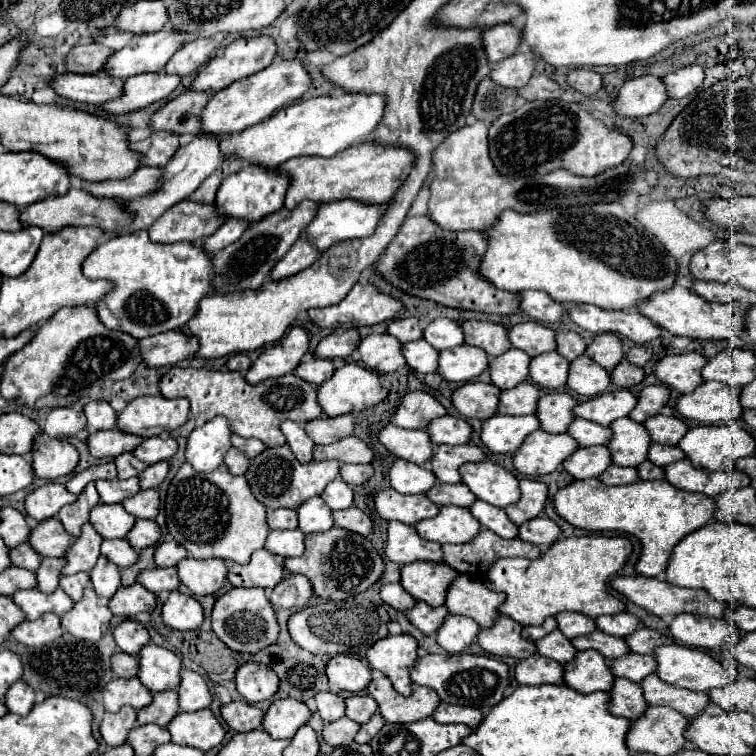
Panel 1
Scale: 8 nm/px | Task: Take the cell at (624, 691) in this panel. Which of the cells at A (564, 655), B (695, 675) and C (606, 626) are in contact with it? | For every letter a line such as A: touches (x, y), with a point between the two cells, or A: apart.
A: apart
B: apart
C: apart

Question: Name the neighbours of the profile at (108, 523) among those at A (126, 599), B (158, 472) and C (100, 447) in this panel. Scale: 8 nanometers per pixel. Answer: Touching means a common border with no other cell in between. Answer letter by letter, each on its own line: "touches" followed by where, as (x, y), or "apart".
A: apart
B: apart
C: apart

